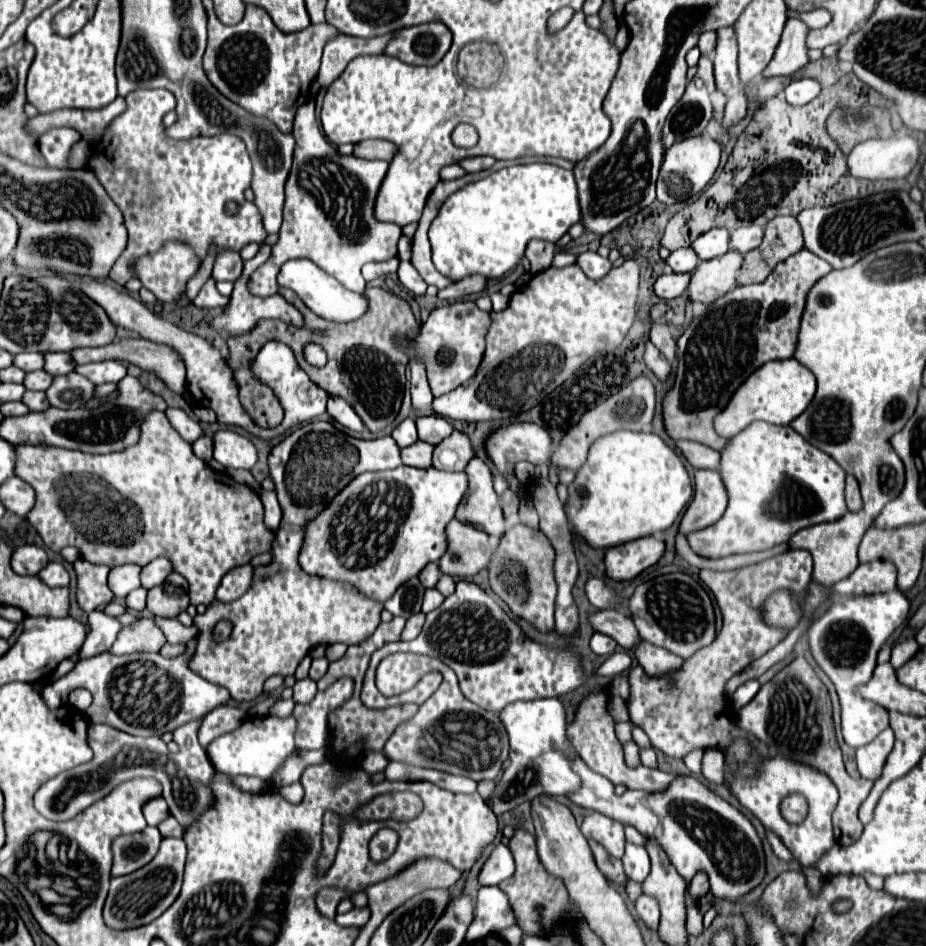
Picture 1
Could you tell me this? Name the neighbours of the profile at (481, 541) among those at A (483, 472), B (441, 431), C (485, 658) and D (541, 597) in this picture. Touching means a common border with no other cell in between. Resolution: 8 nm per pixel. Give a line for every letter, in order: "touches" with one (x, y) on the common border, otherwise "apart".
A: touches (475, 527)
B: apart
C: touches (465, 578)
D: touches (492, 555)

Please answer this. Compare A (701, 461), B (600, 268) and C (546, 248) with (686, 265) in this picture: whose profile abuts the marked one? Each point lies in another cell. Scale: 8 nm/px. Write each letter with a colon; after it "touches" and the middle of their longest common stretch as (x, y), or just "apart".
A: apart
B: apart
C: apart

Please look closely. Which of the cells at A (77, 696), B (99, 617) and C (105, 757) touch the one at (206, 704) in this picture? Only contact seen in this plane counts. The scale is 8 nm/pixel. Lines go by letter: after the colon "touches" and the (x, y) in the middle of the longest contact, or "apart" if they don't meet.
A: touches (85, 689)
B: touches (92, 655)
C: touches (124, 731)

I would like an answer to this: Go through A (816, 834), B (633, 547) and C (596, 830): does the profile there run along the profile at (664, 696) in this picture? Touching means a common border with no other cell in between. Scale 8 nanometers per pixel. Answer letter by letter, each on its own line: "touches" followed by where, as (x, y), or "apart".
A: touches (744, 763)
B: apart
C: apart

